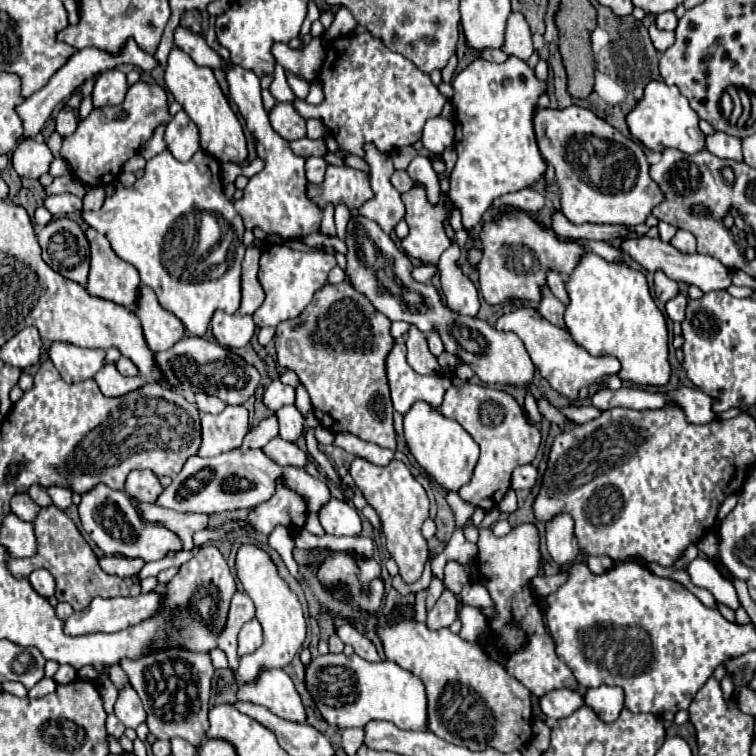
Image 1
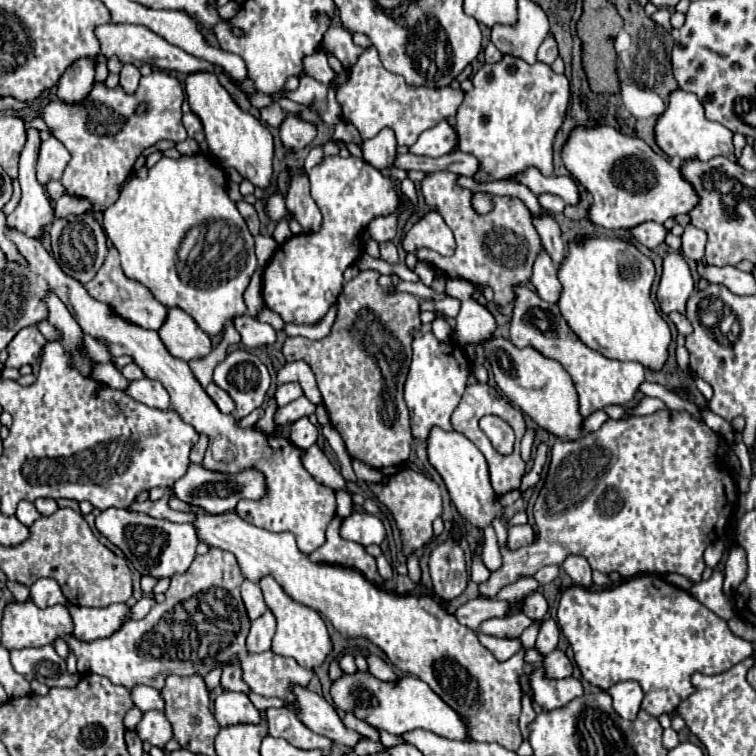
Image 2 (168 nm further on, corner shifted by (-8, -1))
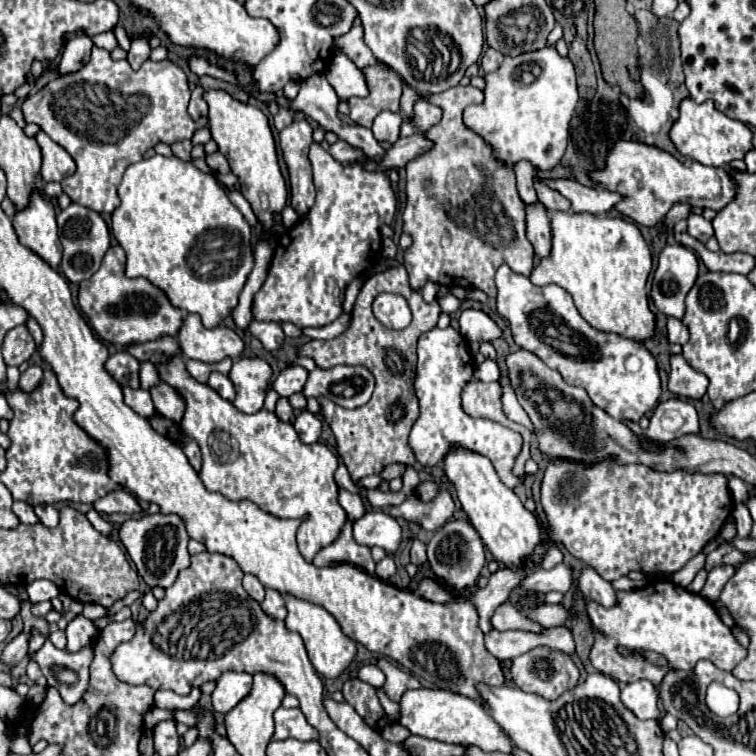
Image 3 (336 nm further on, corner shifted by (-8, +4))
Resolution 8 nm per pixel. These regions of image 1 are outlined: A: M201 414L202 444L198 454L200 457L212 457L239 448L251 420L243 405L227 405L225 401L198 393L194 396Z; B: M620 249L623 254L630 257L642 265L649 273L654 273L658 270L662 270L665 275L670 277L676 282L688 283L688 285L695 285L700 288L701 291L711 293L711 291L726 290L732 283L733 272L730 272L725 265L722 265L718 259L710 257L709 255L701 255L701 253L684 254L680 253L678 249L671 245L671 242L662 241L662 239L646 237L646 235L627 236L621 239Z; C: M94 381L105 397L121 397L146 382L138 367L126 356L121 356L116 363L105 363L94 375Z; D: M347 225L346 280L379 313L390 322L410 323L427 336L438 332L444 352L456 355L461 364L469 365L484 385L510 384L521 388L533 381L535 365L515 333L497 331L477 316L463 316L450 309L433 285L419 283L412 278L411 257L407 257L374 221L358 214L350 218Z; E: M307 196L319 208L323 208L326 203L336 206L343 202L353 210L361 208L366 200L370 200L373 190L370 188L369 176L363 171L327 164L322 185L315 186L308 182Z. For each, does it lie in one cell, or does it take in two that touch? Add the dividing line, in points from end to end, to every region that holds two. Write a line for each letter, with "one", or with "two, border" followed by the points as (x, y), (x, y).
A: two, border (226, 404), (217, 413), (201, 414)
B: one
C: two, border (115, 363), (115, 367), (124, 376), (139, 375)
D: one
E: one

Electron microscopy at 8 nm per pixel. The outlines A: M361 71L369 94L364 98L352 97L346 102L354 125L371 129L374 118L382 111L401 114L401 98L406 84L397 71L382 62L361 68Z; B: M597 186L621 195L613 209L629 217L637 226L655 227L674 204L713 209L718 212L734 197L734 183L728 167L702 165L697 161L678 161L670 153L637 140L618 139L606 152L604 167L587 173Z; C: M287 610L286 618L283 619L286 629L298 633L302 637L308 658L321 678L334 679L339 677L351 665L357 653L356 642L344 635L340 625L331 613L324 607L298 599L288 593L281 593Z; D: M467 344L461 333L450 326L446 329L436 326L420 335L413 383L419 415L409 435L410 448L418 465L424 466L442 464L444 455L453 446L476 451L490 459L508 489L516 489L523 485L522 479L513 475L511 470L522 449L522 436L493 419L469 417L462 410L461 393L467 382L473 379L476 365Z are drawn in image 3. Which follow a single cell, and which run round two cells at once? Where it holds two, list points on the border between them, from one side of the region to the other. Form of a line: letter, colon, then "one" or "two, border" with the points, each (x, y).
A: one
B: one
C: one
D: one

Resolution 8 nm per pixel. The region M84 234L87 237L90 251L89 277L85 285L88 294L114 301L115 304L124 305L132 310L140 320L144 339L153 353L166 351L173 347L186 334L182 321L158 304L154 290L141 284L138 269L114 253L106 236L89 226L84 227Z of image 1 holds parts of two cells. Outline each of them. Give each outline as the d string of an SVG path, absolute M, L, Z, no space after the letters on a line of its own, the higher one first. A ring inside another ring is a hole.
M86 226L84 234L87 237L90 251L89 277L85 285L88 294L114 301L115 304L124 305L129 310L136 307L138 286L141 284L138 269L118 257L111 249L110 241L96 229Z
M139 284L136 307L131 308L140 320L146 344L153 353L170 349L185 336L182 321L158 304L152 288Z

